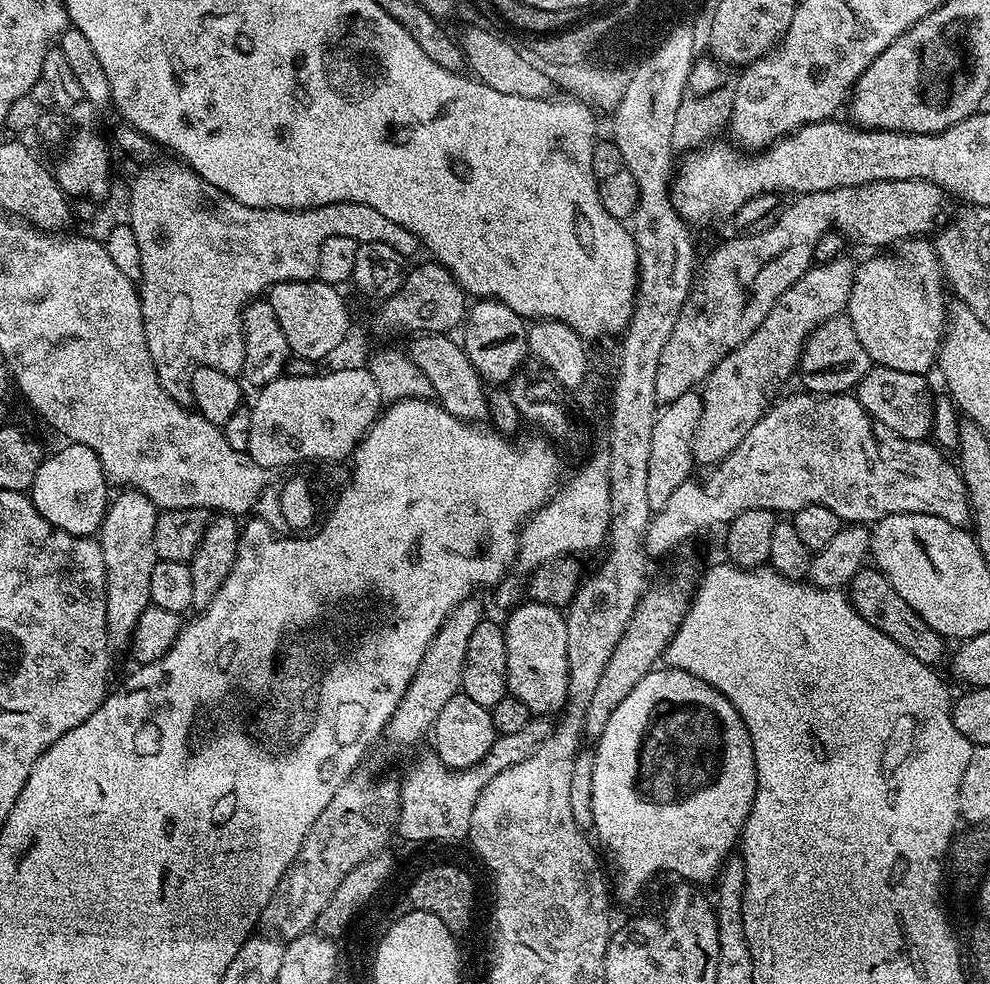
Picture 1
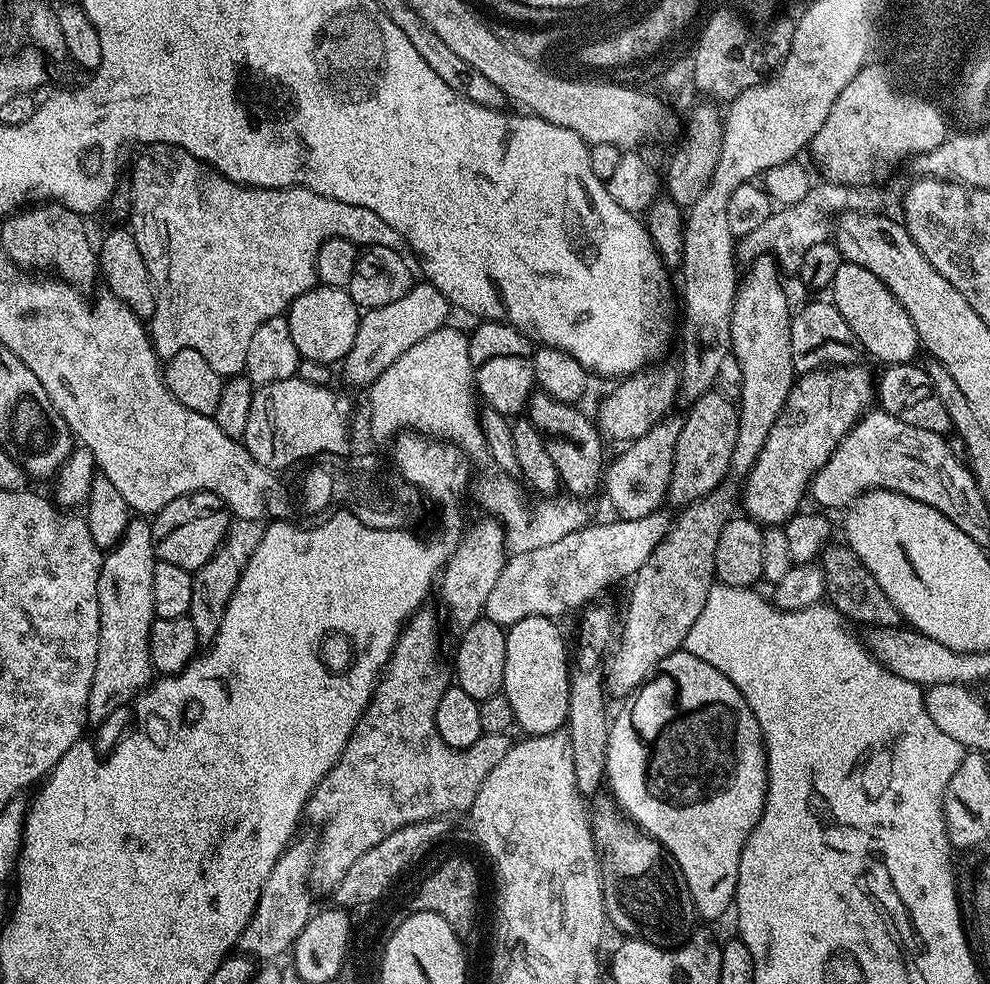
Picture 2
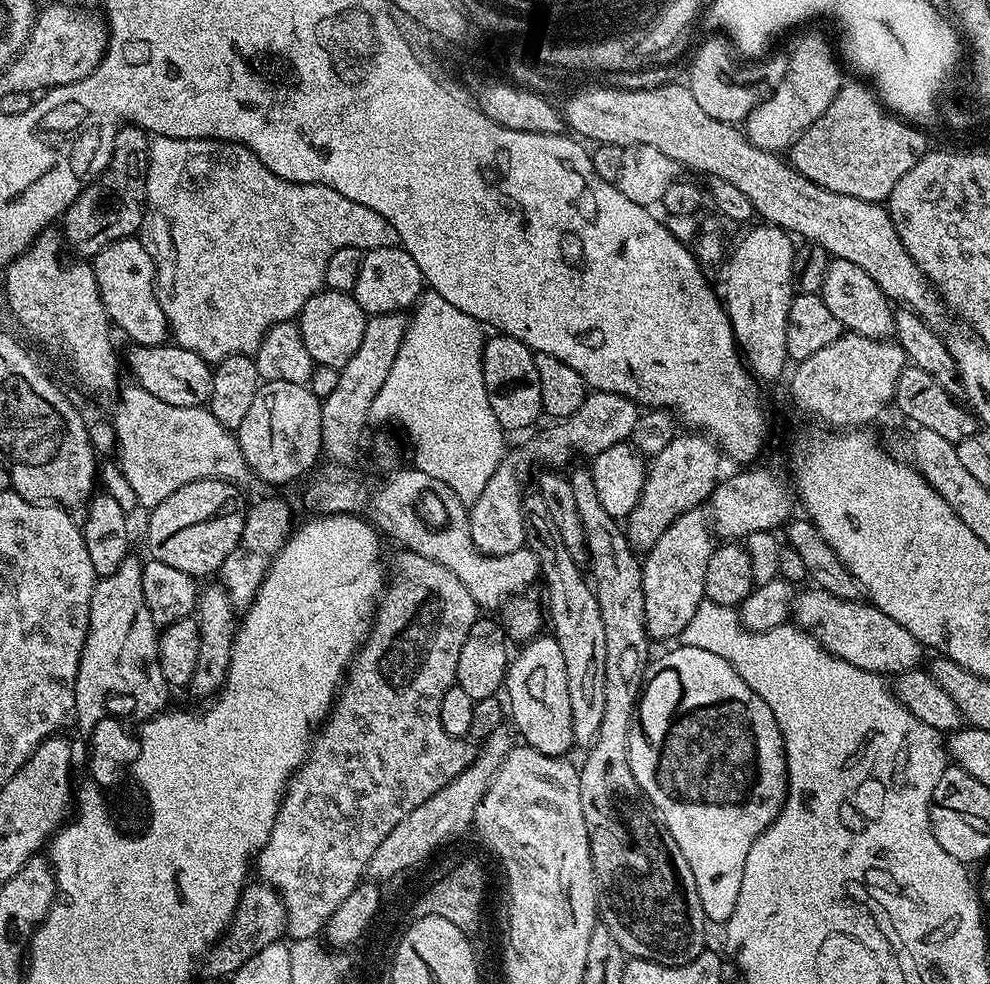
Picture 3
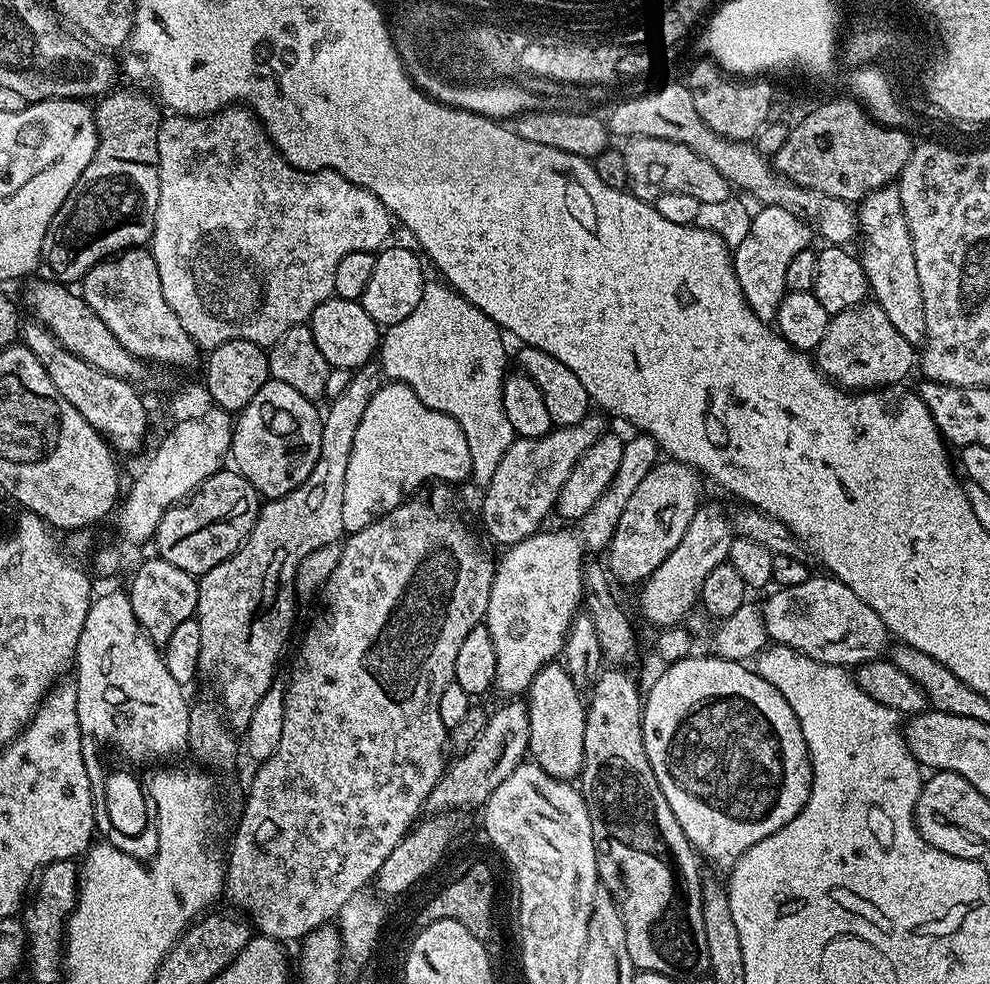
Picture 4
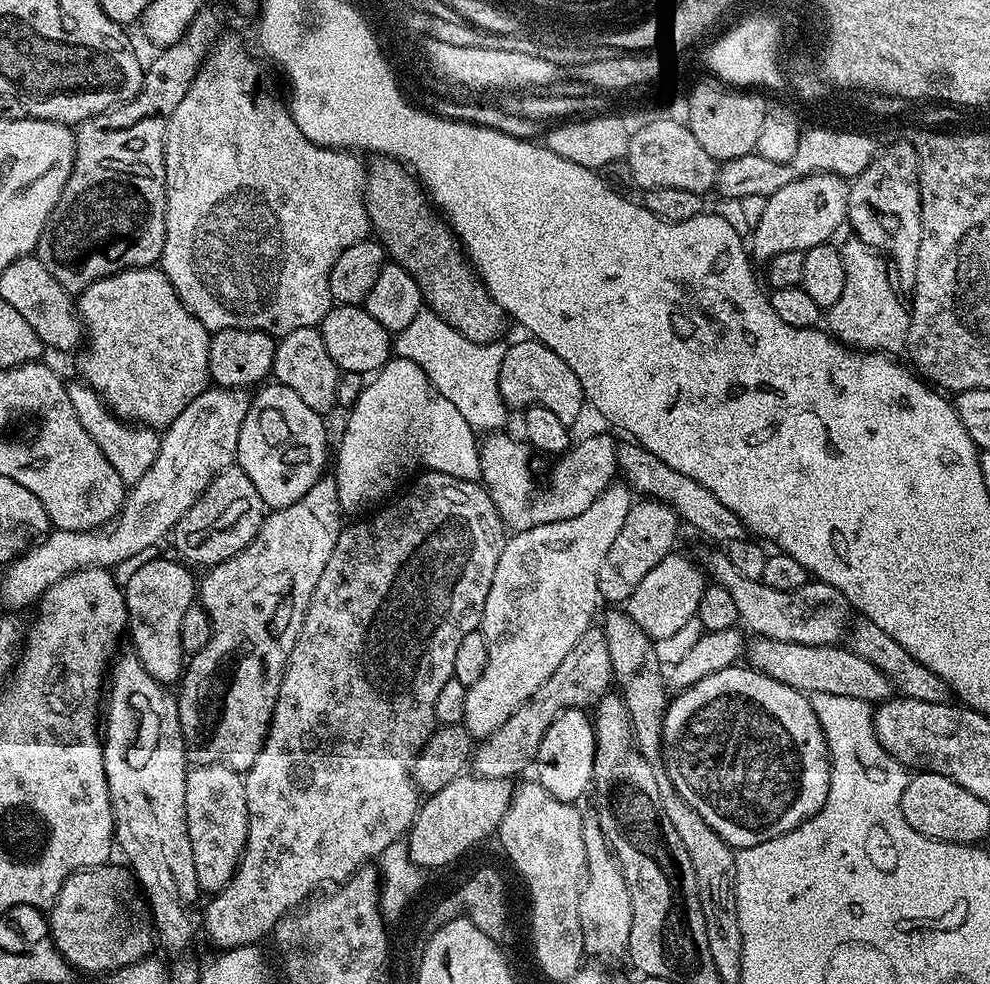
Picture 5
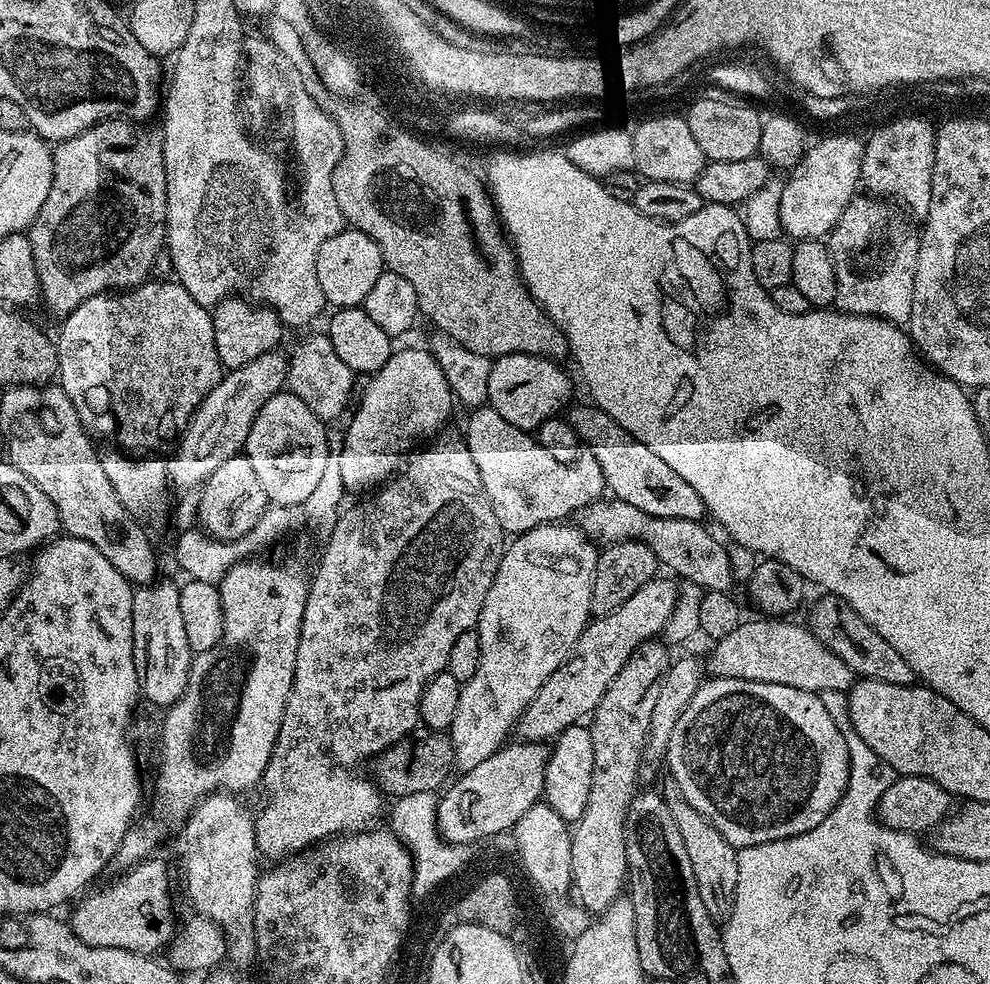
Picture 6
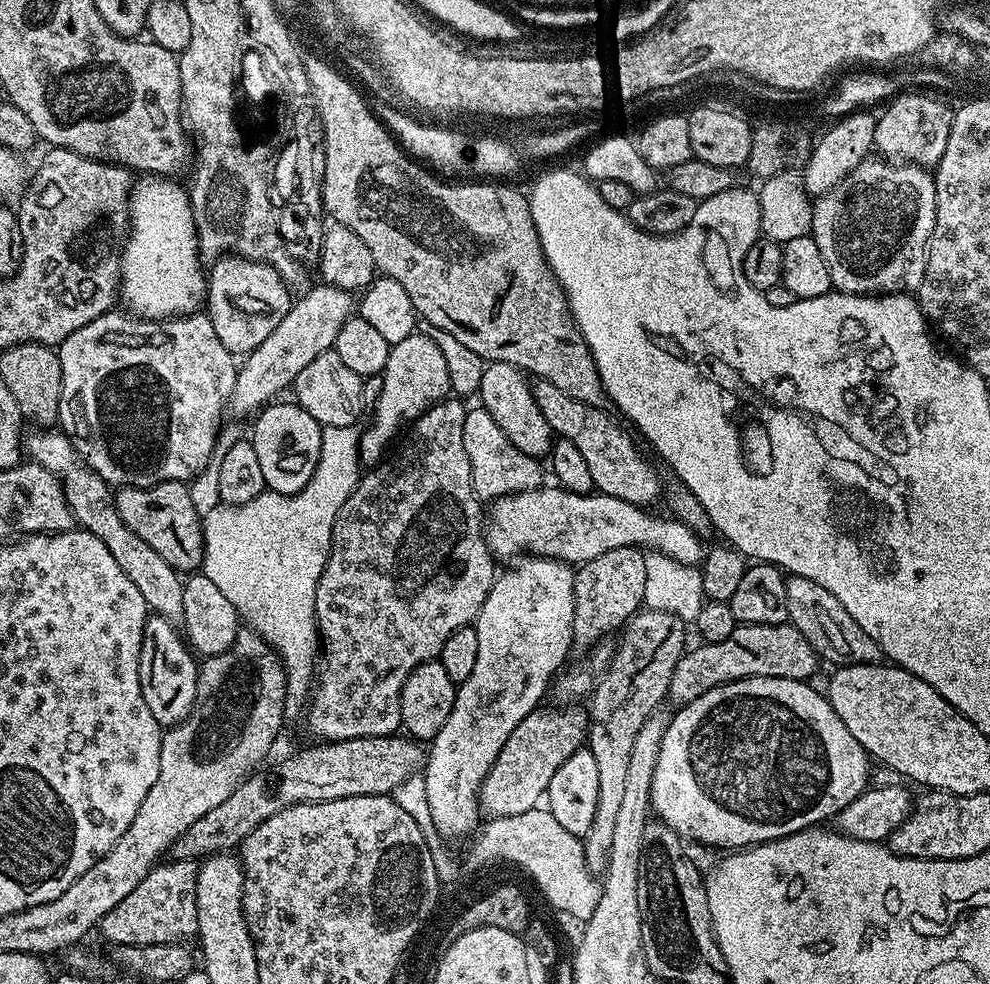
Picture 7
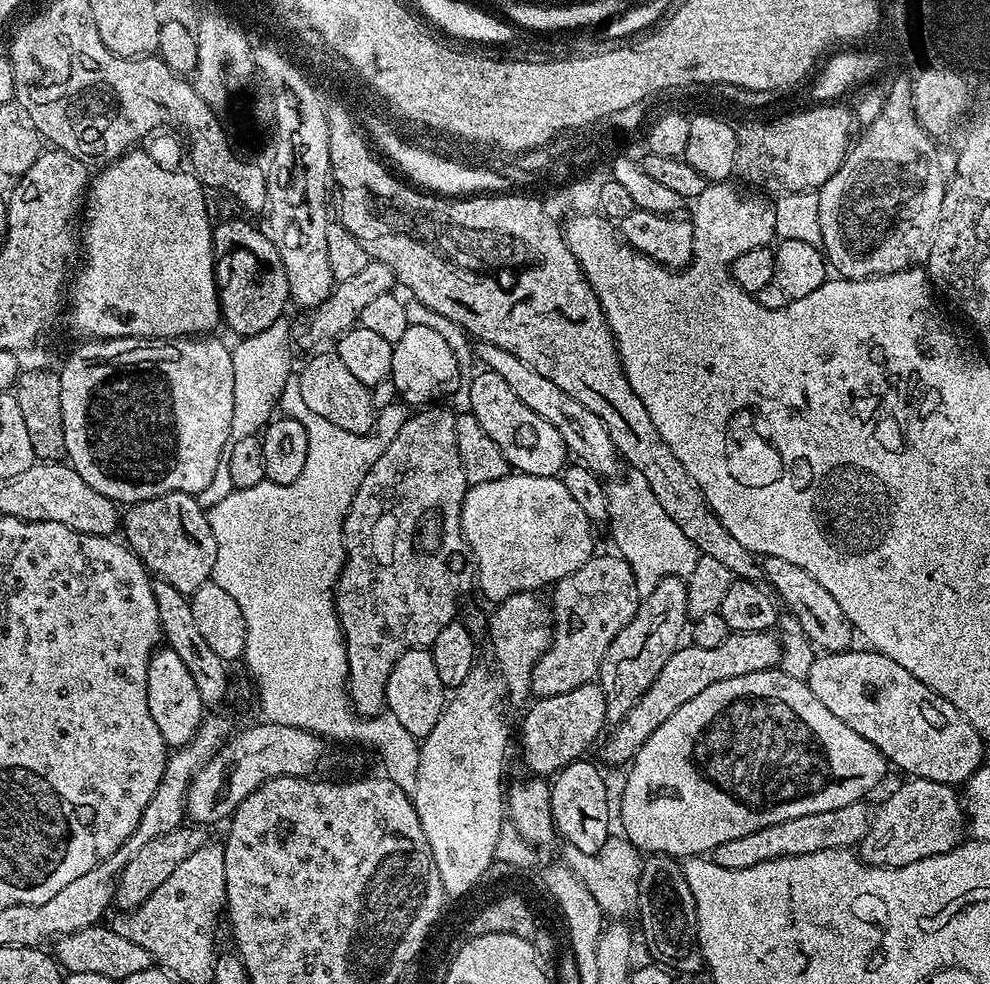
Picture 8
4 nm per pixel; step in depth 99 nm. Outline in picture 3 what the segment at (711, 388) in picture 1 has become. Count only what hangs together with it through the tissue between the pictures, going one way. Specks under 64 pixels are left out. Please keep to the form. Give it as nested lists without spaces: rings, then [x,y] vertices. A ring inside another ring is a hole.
[[[678,434],[654,457],[644,479],[644,492],[638,506],[626,518],[629,545],[636,550],[647,550],[666,534],[666,530],[679,516],[691,508],[701,507],[711,496],[721,479],[722,453],[704,434]]]

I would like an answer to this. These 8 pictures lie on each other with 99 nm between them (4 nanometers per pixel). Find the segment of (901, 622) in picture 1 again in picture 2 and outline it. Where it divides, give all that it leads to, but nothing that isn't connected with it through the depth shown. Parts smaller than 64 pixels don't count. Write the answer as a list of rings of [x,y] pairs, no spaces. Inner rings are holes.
[[[829,543],[822,552],[822,567],[824,570],[824,590],[826,593],[827,603],[839,610],[841,616],[849,622],[857,620],[860,624],[868,624],[872,628],[895,628],[901,623],[902,617],[900,612],[886,598],[886,590],[878,586],[878,578],[866,570],[866,566],[851,548],[843,543]]]

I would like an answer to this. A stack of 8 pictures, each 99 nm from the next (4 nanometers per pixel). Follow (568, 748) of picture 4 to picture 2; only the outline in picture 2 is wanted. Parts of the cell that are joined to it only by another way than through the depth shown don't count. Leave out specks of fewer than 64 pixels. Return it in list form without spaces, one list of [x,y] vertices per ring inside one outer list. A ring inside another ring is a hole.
[[[531,616],[514,622],[504,634],[506,674],[502,695],[510,702],[516,724],[524,731],[521,733],[528,736],[559,732],[568,723],[570,648],[564,645],[564,636],[556,624],[555,619],[546,616]]]

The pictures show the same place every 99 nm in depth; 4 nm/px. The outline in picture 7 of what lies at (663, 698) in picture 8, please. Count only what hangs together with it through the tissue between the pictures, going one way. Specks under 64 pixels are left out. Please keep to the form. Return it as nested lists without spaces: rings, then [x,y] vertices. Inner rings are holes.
[[[790,622],[786,624],[737,624],[736,629],[728,637],[722,638],[722,642],[710,642],[709,644],[700,642],[697,645],[697,648],[689,647],[685,651],[684,657],[678,662],[678,666],[674,666],[667,699],[673,700],[676,706],[689,704],[694,702],[694,698],[698,698],[718,686],[735,680],[745,680],[751,676],[777,676],[787,680],[807,681],[812,678],[808,676],[815,674],[816,664],[818,665],[816,651],[810,646],[807,636],[803,636]]]

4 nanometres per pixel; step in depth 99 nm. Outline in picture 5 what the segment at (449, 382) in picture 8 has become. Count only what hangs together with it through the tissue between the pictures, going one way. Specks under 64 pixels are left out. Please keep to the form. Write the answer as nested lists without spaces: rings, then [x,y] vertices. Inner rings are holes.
[[[389,359],[388,363],[365,383],[356,404],[347,414],[348,425],[344,428],[340,445],[337,448],[335,445],[334,448],[338,502],[345,513],[379,505],[387,492],[395,493],[409,477],[421,470],[442,472],[463,480],[480,480],[480,444],[476,429],[470,426],[470,422],[466,422],[466,418],[462,418],[458,406],[454,406],[450,398],[438,394],[422,366],[418,366],[413,360]]]

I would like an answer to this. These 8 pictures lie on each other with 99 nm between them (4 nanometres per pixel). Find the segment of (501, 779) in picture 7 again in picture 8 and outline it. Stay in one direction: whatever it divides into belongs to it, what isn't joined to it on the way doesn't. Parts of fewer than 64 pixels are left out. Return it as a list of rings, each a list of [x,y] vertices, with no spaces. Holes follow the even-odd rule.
[[[596,682],[578,686],[578,690],[566,690],[566,694],[541,696],[535,703],[536,705],[525,714],[524,721],[520,724],[520,752],[524,755],[525,766],[532,771],[529,773],[540,778],[551,777],[566,765],[581,759],[585,755],[584,748],[590,747],[592,743],[595,745],[601,739],[605,731],[604,724],[609,721],[606,714],[606,694]]]

